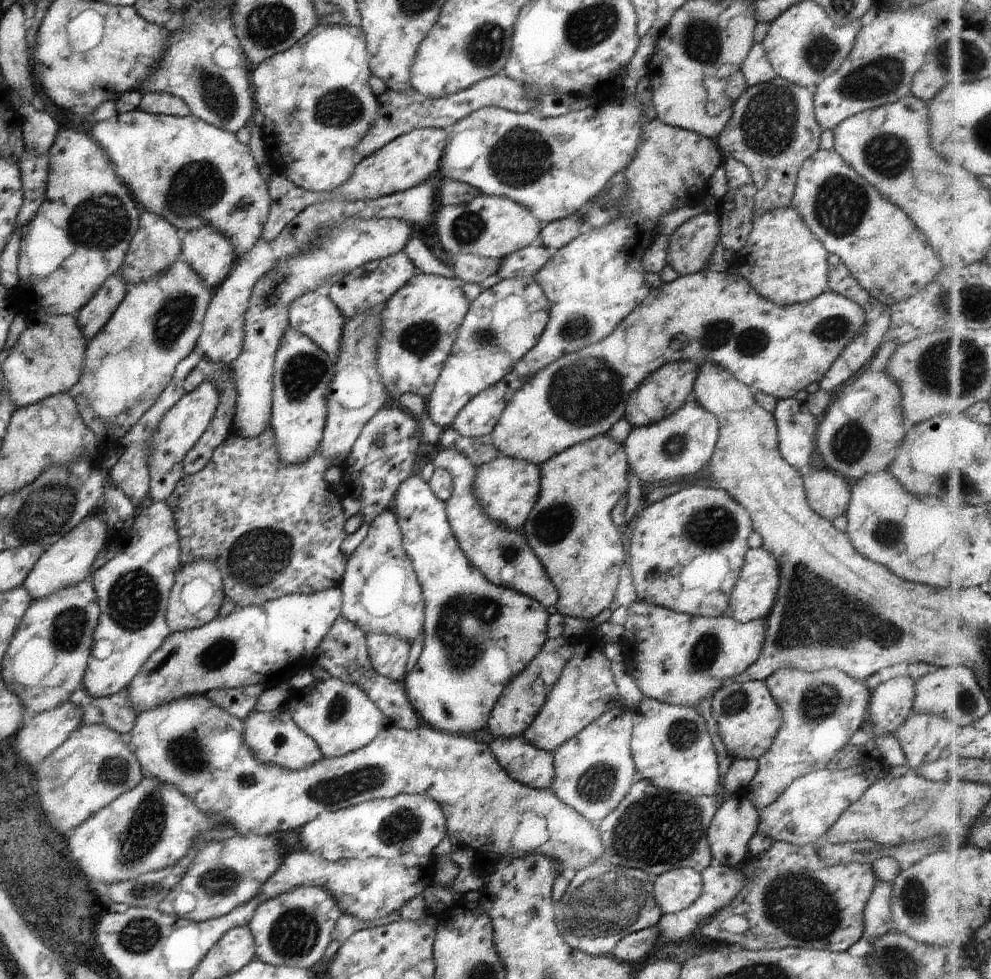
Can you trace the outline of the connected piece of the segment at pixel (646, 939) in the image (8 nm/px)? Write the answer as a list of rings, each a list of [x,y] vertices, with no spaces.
[[[656,927],[642,929],[619,940],[612,952],[612,956],[625,963],[643,960],[644,956],[654,951],[657,942]]]

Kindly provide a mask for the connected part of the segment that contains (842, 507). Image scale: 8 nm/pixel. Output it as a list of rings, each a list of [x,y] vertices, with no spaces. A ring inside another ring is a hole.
[[[810,466],[803,471],[804,492],[808,505],[818,516],[832,522],[846,513],[851,483],[838,472]]]

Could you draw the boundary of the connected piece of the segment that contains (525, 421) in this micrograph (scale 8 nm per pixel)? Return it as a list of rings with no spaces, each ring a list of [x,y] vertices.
[[[733,270],[724,273],[701,271],[679,276],[673,282],[651,288],[648,297],[605,340],[566,354],[534,376],[528,376],[528,380],[506,404],[491,433],[492,442],[501,457],[542,465],[576,444],[607,434],[623,418],[628,396],[658,368],[680,360],[700,365],[706,362],[718,364],[750,389],[753,395],[764,392],[777,401],[794,398],[810,384],[822,381],[830,366],[840,357],[848,342],[852,342],[852,338],[864,328],[864,324],[864,310],[833,291],[824,292],[810,302],[786,304],[784,307],[762,298]]]

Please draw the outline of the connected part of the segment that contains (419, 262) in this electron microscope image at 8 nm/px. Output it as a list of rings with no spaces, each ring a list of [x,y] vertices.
[[[420,234],[408,240],[403,252],[412,261],[417,272],[455,278],[452,268],[448,268],[444,261],[435,258],[432,251],[422,242]]]

